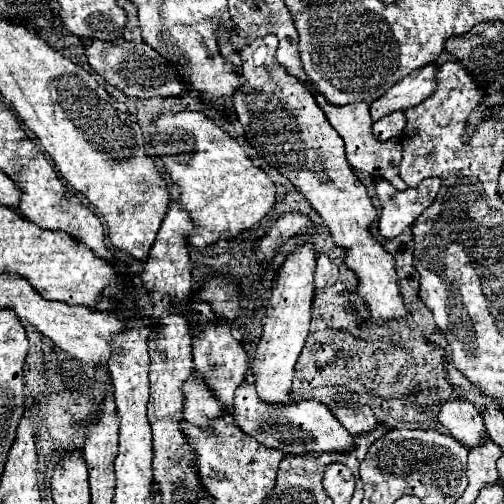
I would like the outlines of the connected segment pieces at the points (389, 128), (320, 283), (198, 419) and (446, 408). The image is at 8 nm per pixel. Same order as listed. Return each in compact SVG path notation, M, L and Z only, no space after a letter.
M392 112L388 114L386 118L378 120L374 126L372 126L372 134L376 140L380 142L386 142L390 138L400 138L402 132L404 132L404 124L406 124L406 118L404 118L404 112Z
M320 254L318 256L318 266L316 266L316 288L328 288L332 284L336 284L340 272L338 272L338 266L332 264L328 260L326 254Z
M196 372L194 376L190 376L190 380L186 380L186 384L182 384L182 388L186 396L184 400L184 420L186 422L208 428L216 418L224 414L218 400L210 396L210 388L202 384L202 378Z
M444 400L440 406L438 420L448 430L450 436L460 440L466 448L474 448L482 444L482 436L486 434L482 414L476 406L466 400Z

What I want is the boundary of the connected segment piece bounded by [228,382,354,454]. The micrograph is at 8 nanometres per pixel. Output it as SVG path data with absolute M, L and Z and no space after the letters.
M242 384L234 396L234 412L228 412L234 424L248 436L256 438L268 448L276 448L284 454L306 454L306 452L346 452L352 450L354 438L328 406L316 400L296 400L288 404L264 402L252 384Z

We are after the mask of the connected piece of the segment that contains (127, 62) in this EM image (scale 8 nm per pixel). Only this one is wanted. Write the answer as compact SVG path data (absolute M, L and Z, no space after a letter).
M122 38L114 42L88 40L86 58L92 72L122 90L126 96L178 96L186 90L186 84L178 78L176 68L172 68L172 64L166 64L166 60L162 60L162 56L158 56L158 52L144 42L134 44Z

